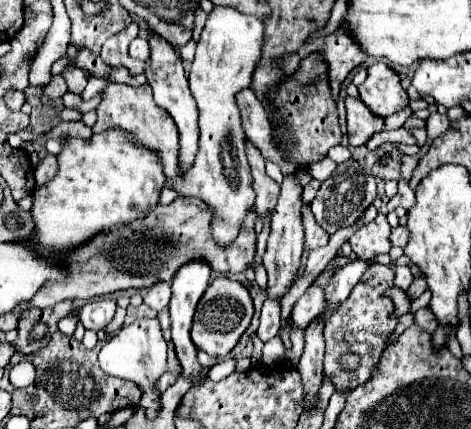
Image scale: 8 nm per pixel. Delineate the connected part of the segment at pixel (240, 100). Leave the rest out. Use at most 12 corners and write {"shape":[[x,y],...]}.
{"shape":[[247,87],[235,95],[247,139],[277,163],[284,175],[297,165],[277,153],[273,127],[257,95]]}

